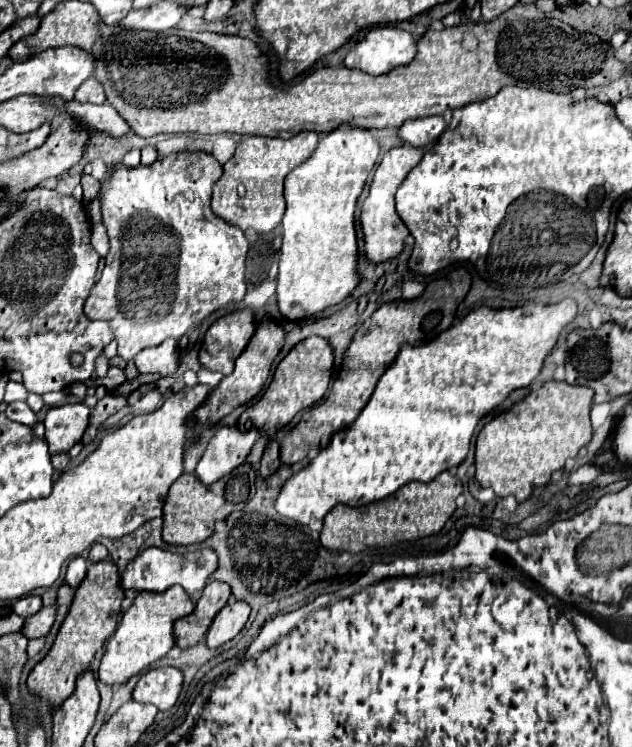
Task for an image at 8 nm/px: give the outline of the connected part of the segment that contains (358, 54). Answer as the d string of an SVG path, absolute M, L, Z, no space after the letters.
M372 26L346 54L344 66L380 76L392 66L412 62L416 40L410 32L396 26Z

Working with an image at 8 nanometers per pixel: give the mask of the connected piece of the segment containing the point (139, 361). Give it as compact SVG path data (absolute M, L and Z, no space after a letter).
M168 338L154 348L144 348L134 358L134 362L138 372L160 372L162 376L166 376L178 368L178 358L180 358L178 342L174 338Z

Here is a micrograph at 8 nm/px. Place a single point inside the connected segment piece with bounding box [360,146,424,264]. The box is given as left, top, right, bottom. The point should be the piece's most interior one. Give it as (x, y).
(384, 232)

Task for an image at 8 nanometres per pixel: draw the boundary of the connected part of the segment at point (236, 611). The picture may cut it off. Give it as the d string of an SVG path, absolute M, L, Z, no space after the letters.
M230 600L212 620L208 634L206 634L206 646L208 648L220 648L222 644L230 642L246 624L250 616L250 606L240 600Z

